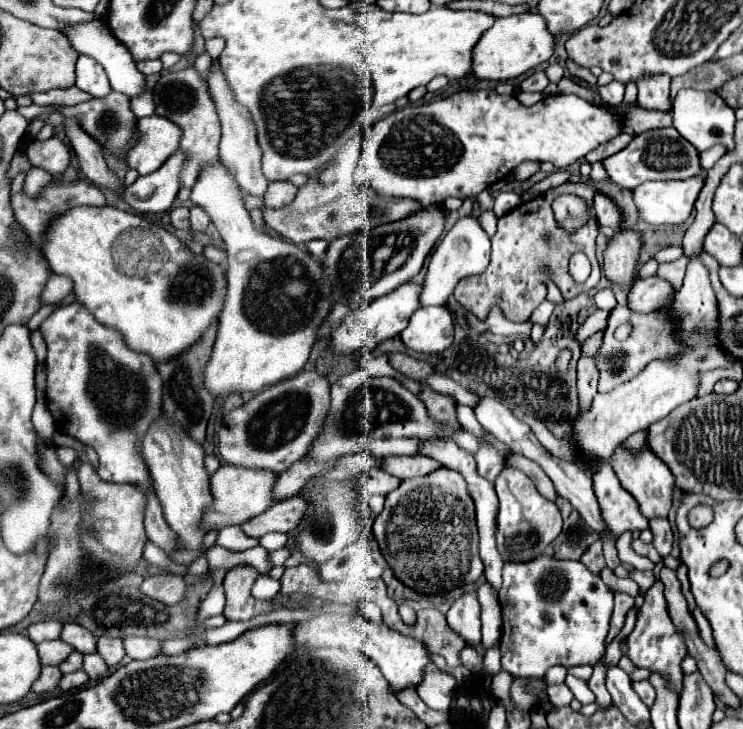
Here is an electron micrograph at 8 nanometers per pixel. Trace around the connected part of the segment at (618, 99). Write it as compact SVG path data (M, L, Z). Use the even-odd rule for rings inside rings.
M612 81L608 85L598 85L596 91L602 97L602 101L608 105L620 105L624 99L624 83L620 83L620 81Z

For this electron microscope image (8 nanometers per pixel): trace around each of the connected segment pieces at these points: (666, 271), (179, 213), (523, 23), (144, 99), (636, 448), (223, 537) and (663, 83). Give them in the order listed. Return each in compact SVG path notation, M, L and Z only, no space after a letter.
M684 255L684 257L680 257L678 261L674 261L674 263L662 263L660 267L658 267L658 277L662 277L662 279L666 279L672 287L674 287L674 293L678 293L680 291L680 285L682 285L682 279L684 279L684 273L686 273L686 267L688 267L688 257Z
M188 207L172 209L170 219L172 219L172 225L174 225L176 229L186 229L186 231L190 231L190 211L188 211Z
M522 13L496 19L472 49L472 77L488 81L514 79L542 63L554 53L554 37L544 27L544 19L536 13Z
M145 92L131 99L130 107L137 119L152 115L155 111L156 104L154 103L151 92Z
M636 431L634 435L630 435L622 445L626 447L626 449L630 449L630 451L634 451L634 453L640 453L646 445L646 431Z
M226 527L226 529L220 529L216 543L230 551L246 551L256 547L258 539L250 539L240 527Z
M666 73L644 75L636 81L638 105L644 109L670 109L670 77Z

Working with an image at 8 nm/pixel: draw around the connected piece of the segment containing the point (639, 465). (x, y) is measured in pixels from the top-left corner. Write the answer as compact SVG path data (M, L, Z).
M616 447L614 455L610 457L610 465L616 469L616 475L620 477L620 483L624 485L624 489L628 489L632 493L632 497L638 501L640 511L646 519L668 517L670 507L672 507L674 477L670 473L670 469L666 467L666 463L662 463L648 447L638 457L624 451L622 447Z

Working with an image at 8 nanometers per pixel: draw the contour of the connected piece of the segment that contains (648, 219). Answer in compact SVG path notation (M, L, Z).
M702 177L688 181L646 181L632 189L638 217L644 223L666 225L684 223L704 185Z

